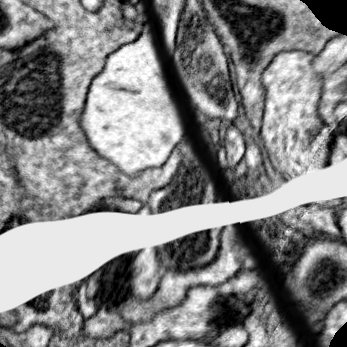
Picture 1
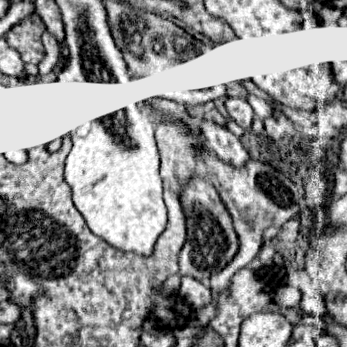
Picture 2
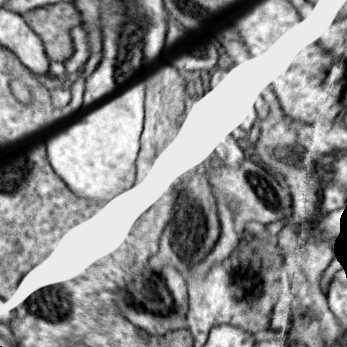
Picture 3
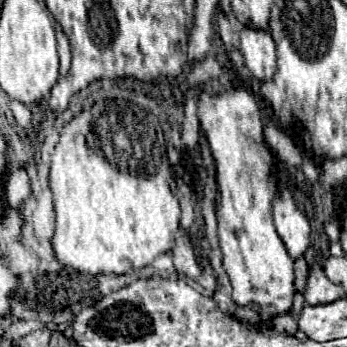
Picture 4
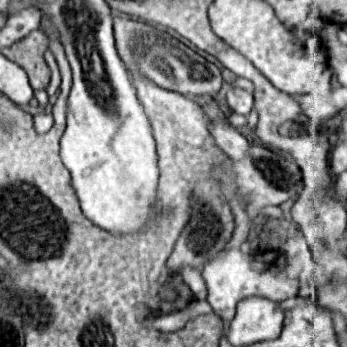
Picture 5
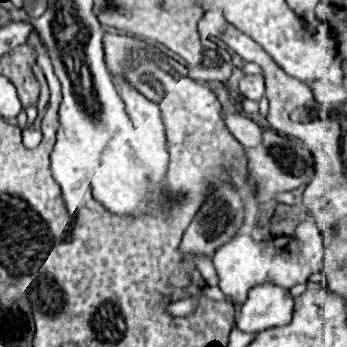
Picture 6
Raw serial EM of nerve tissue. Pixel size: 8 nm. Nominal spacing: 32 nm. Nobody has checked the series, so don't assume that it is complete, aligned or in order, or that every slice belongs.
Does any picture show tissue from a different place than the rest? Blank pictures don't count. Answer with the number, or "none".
4

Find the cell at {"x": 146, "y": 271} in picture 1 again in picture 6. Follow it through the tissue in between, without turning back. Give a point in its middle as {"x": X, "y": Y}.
{"x": 210, "y": 276}

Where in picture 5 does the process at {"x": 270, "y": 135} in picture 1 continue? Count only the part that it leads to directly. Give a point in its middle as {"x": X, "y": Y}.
{"x": 292, "y": 64}

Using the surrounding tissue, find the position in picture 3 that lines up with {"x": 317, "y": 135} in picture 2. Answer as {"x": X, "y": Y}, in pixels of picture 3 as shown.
{"x": 309, "y": 147}

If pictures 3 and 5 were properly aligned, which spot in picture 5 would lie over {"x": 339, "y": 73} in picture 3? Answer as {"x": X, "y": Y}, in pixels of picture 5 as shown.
{"x": 316, "y": 42}

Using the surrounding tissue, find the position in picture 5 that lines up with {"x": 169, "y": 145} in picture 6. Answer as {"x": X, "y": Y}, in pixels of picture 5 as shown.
{"x": 158, "y": 159}

